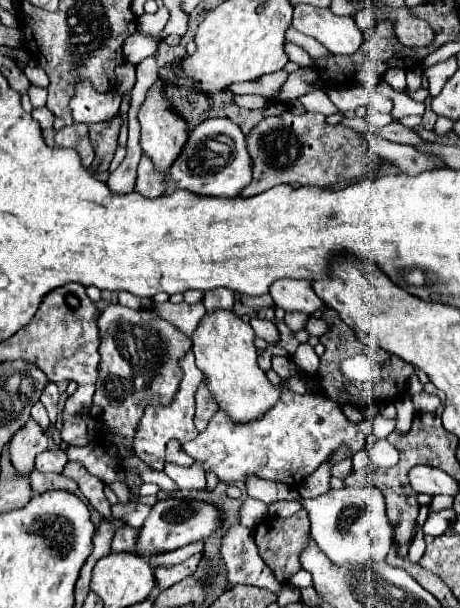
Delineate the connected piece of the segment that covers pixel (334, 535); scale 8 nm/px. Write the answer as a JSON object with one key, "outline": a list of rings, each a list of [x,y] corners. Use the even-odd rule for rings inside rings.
{"outline":[[[376,485],[330,489],[316,499],[302,499],[310,513],[310,535],[320,551],[334,563],[382,563],[392,547],[392,527],[386,517],[384,495]]]}

